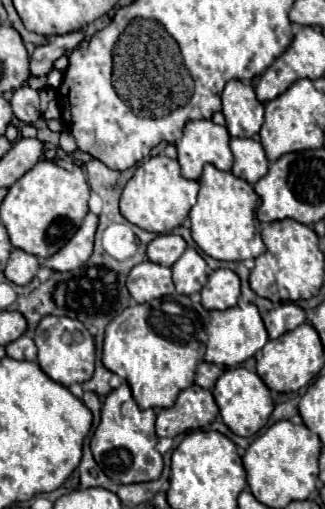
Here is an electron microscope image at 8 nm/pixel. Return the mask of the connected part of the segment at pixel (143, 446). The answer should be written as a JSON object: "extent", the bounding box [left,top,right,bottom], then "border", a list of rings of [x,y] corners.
{"extent":[90,384,162,484],"border":[[[122,384],[118,390],[112,390],[104,404],[102,404],[102,420],[100,420],[100,426],[96,428],[92,440],[90,440],[90,450],[94,454],[94,460],[96,464],[102,468],[102,472],[116,484],[138,484],[138,482],[150,482],[150,480],[158,480],[160,474],[162,474],[162,456],[160,452],[156,450],[156,442],[158,442],[158,436],[154,434],[154,410],[148,408],[148,410],[140,410],[138,404],[134,402],[132,398],[132,392],[130,392],[130,386],[128,384]]]}

